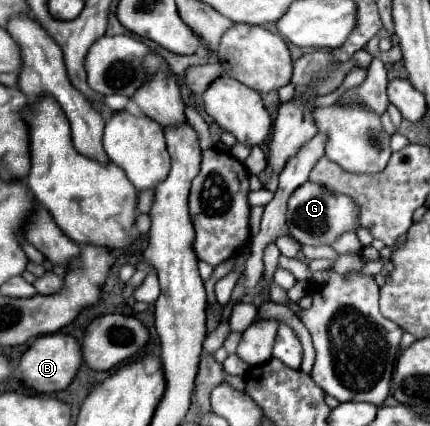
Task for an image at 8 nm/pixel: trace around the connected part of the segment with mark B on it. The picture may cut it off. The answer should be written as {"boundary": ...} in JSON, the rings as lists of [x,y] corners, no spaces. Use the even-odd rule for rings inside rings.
{"boundary":[[[48,334],[36,338],[34,344],[24,352],[18,370],[22,372],[24,384],[34,388],[36,392],[56,392],[68,388],[80,366],[82,366],[80,342],[70,334]]]}

